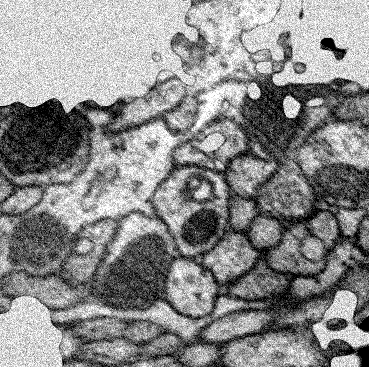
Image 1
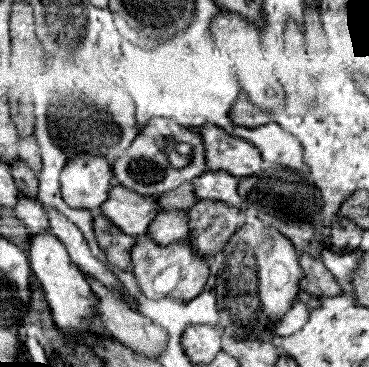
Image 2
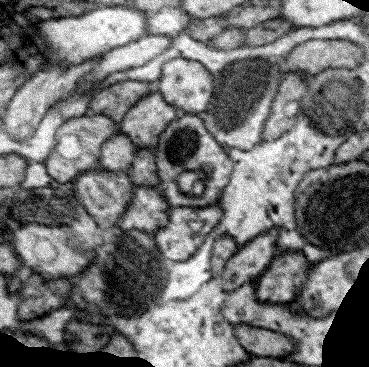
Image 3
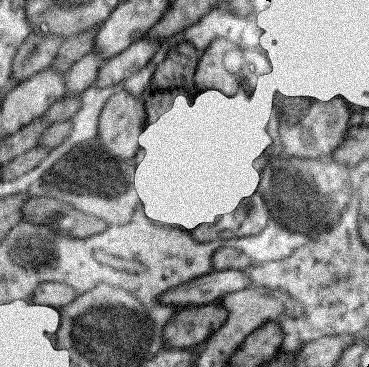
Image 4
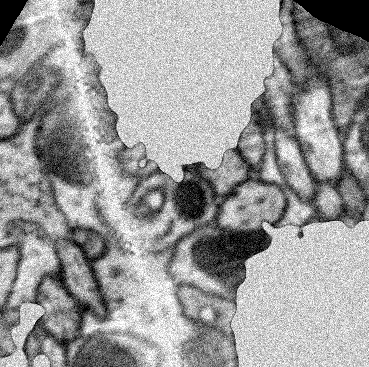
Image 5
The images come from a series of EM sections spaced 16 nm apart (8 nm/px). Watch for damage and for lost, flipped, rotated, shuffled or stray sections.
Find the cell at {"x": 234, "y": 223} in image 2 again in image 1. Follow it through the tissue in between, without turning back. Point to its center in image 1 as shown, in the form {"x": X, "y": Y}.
{"x": 288, "y": 195}

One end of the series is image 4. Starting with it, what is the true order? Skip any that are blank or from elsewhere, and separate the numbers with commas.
4, 5, 1, 3, 2

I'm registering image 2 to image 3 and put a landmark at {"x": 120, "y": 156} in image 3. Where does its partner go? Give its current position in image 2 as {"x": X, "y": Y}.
{"x": 170, "y": 223}

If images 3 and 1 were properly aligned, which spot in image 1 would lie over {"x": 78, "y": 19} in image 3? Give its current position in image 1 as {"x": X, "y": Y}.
{"x": 291, "y": 366}

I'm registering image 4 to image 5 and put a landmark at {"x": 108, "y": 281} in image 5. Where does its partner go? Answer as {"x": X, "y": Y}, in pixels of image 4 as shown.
{"x": 186, "y": 271}

